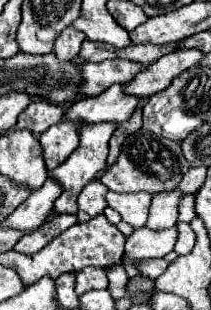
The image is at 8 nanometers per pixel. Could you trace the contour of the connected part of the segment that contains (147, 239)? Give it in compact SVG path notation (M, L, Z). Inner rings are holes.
M148 227L136 229L136 231L126 239L124 267L126 267L128 277L140 275L136 267L128 267L128 265L132 265L132 261L150 259L150 257L164 257L166 253L172 251L176 237L178 237L176 227L172 227L172 229L162 229L162 231L154 231L154 229L148 229Z

